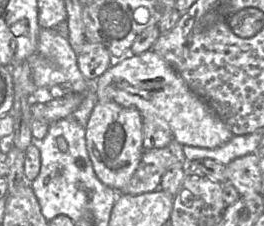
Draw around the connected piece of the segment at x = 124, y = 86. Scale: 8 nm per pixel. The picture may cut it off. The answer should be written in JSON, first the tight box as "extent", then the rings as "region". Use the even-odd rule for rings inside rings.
{"extent":[87,49,234,149],"region":[[[152,49],[115,59],[97,79],[87,82],[87,91],[95,92],[98,102],[115,102],[136,108],[145,120],[167,130],[180,144],[215,149],[226,144],[234,134],[214,109],[189,88],[174,68]]]}

